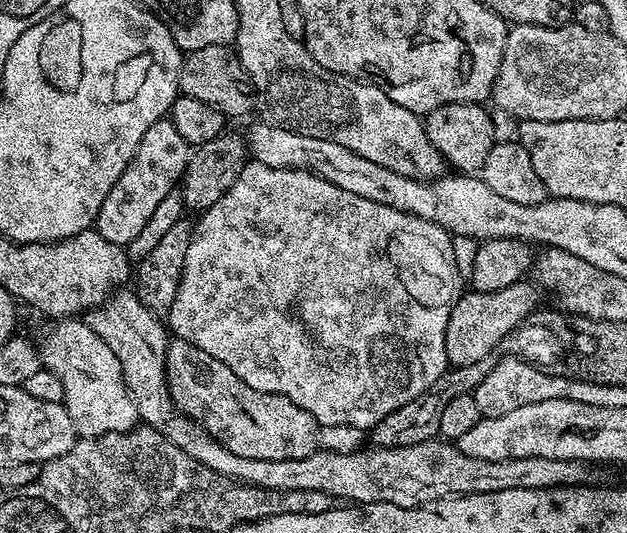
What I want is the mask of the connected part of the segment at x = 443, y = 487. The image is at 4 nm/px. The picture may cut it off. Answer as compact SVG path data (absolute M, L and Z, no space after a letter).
M136 294L120 295L88 312L87 322L94 333L111 345L111 353L115 353L119 361L119 369L123 369L123 381L133 399L138 420L144 426L163 433L171 445L179 445L179 449L183 449L187 457L195 457L199 465L207 465L207 469L237 483L272 491L315 489L319 493L332 495L334 500L348 501L353 505L390 503L400 507L422 507L425 503L434 503L436 499L499 493L499 489L579 487L590 482L590 464L580 459L519 457L511 461L483 461L483 457L467 457L467 453L460 451L452 442L440 438L402 447L370 446L349 453L318 449L302 459L287 461L239 457L206 435L203 428L174 406L165 376L165 350L171 342L170 332L158 316L141 304Z

